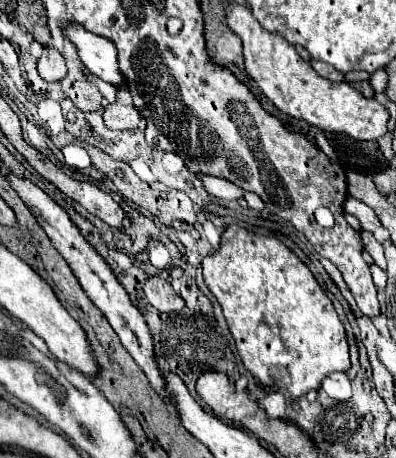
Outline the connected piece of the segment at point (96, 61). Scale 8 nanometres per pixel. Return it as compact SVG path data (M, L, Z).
M67 24L67 34L69 40L77 46L81 62L93 76L117 88L123 86L125 78L117 64L117 50L109 40L89 34L87 30L81 30L77 24Z

